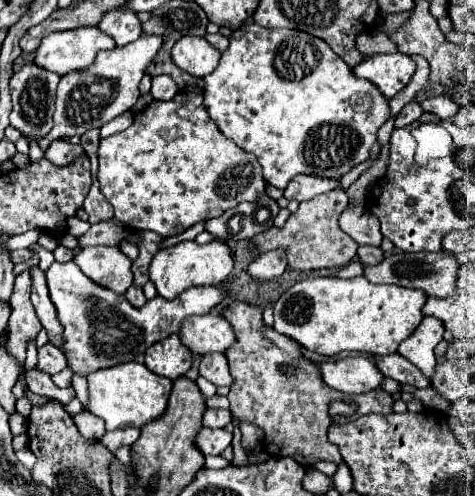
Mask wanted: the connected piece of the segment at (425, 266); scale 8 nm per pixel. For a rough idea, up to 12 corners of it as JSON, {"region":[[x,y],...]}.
{"region":[[395,251],[363,265],[371,283],[413,287],[433,297],[455,291],[449,251]]}

